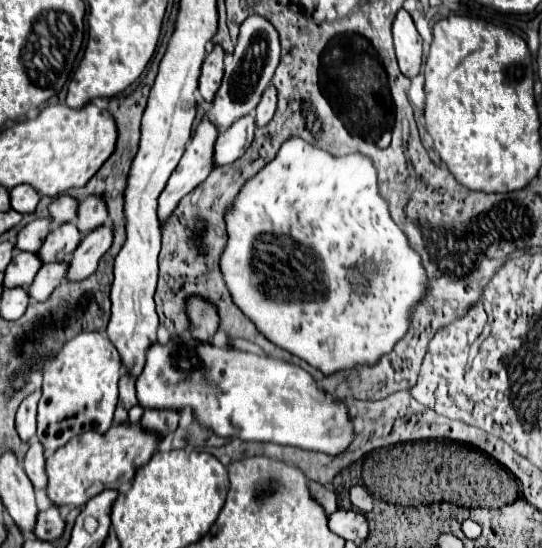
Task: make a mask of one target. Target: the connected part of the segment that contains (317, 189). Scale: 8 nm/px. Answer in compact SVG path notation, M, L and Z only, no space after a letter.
M293 135L281 145L273 163L265 165L255 177L251 177L245 183L245 187L237 195L233 207L227 211L225 221L227 221L229 241L227 241L227 247L221 255L223 279L225 279L225 283L227 283L227 287L233 295L235 305L275 345L287 349L289 353L297 355L299 359L305 359L309 365L321 369L325 375L331 375L339 369L349 369L349 367L355 367L355 365L373 365L381 355L385 355L393 349L393 345L401 339L401 335L407 333L407 327L409 327L409 321L411 321L411 309L425 295L427 277L425 277L425 269L421 265L419 255L411 249L403 231L393 223L393 219L389 215L389 209L387 209L387 203L379 195L377 171L375 171L373 163L369 159L365 159L363 155L351 153L351 155L343 155L343 157L333 157L327 151L317 149L317 147L309 145L307 141L303 141L301 137Z

